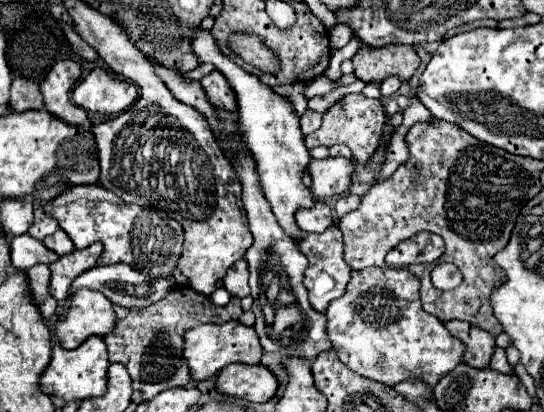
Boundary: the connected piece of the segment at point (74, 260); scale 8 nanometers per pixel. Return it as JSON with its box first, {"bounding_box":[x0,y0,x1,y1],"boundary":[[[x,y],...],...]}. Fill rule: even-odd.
{"bounding_box":[50,242,102,302],"boundary":[[[94,242],[94,244],[90,244],[90,248],[72,250],[70,254],[60,256],[50,266],[50,272],[52,272],[52,278],[50,278],[52,298],[56,298],[58,302],[66,300],[72,280],[78,278],[82,272],[86,272],[88,268],[94,268],[96,266],[96,258],[100,254],[102,254],[102,244]]]}

